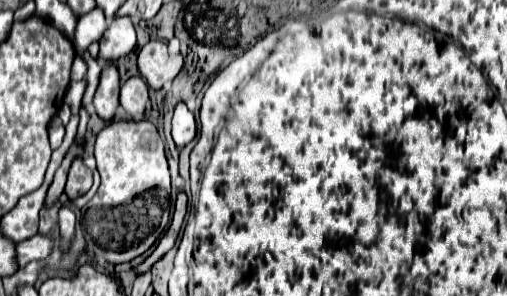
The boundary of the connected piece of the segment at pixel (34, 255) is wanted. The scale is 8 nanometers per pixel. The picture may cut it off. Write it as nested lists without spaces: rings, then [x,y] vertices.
[[[39,233],[27,241],[17,243],[17,261],[19,267],[25,267],[31,261],[43,261],[49,257],[53,247],[53,235],[51,233]]]

